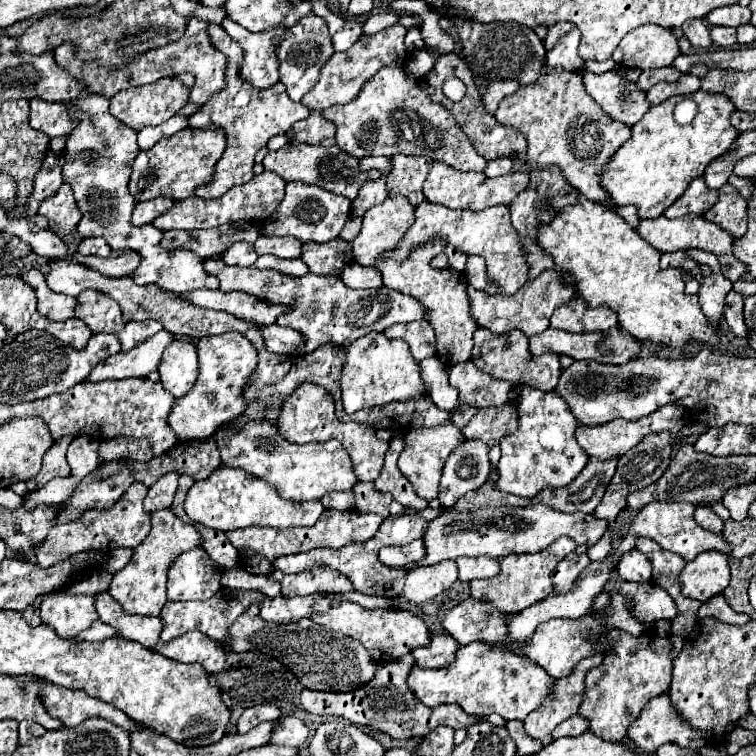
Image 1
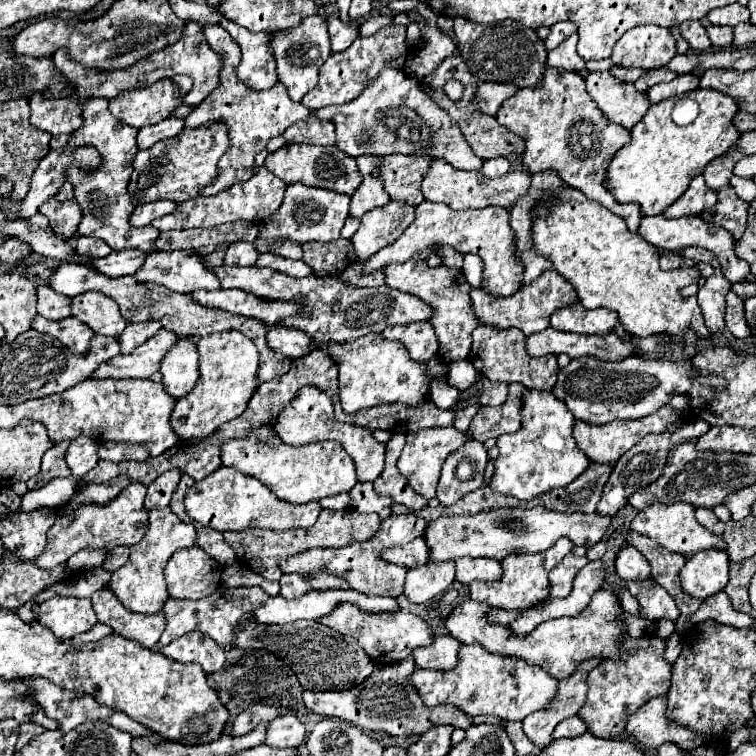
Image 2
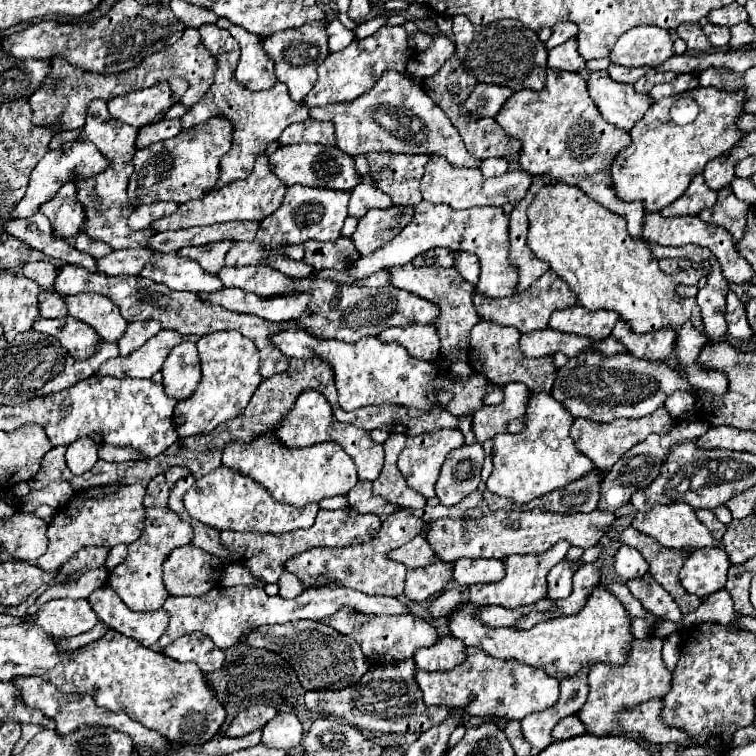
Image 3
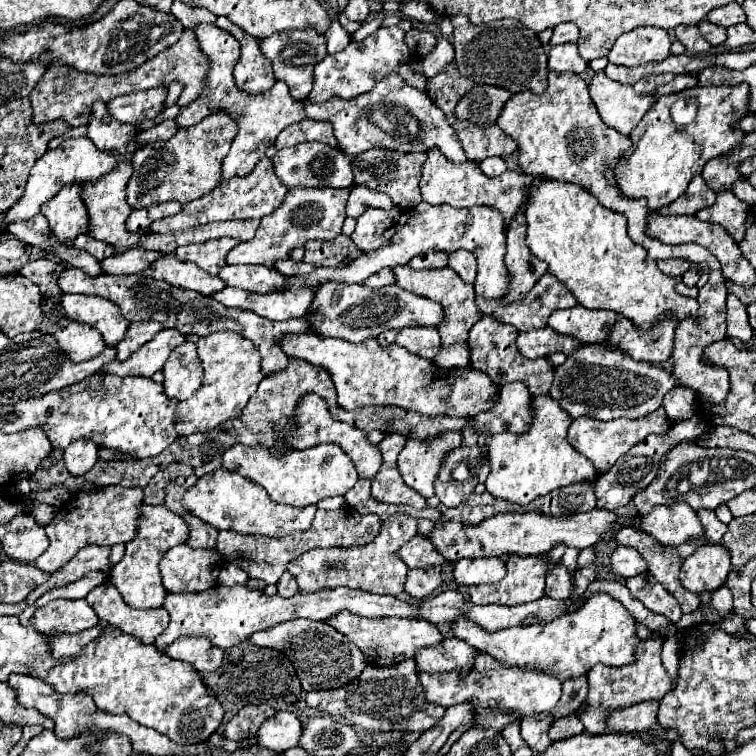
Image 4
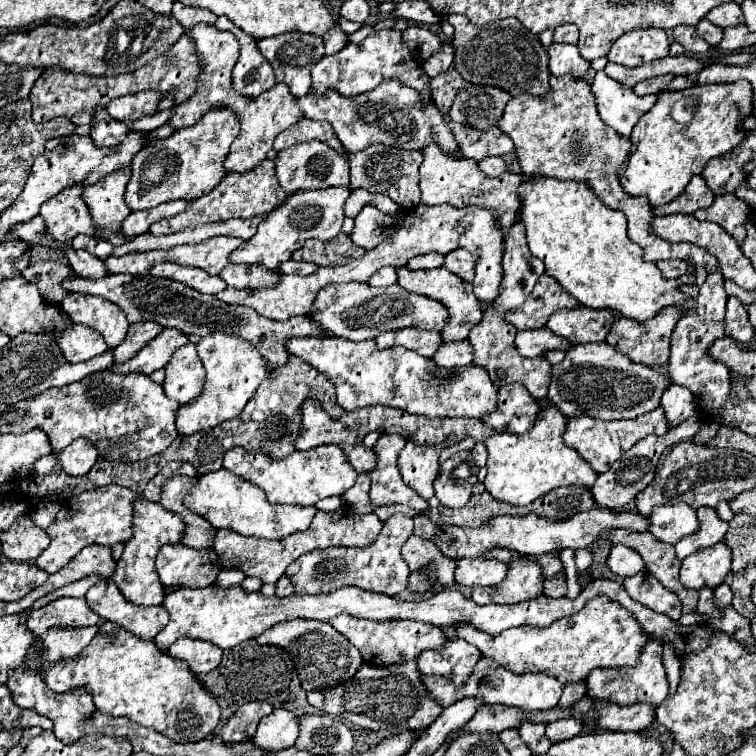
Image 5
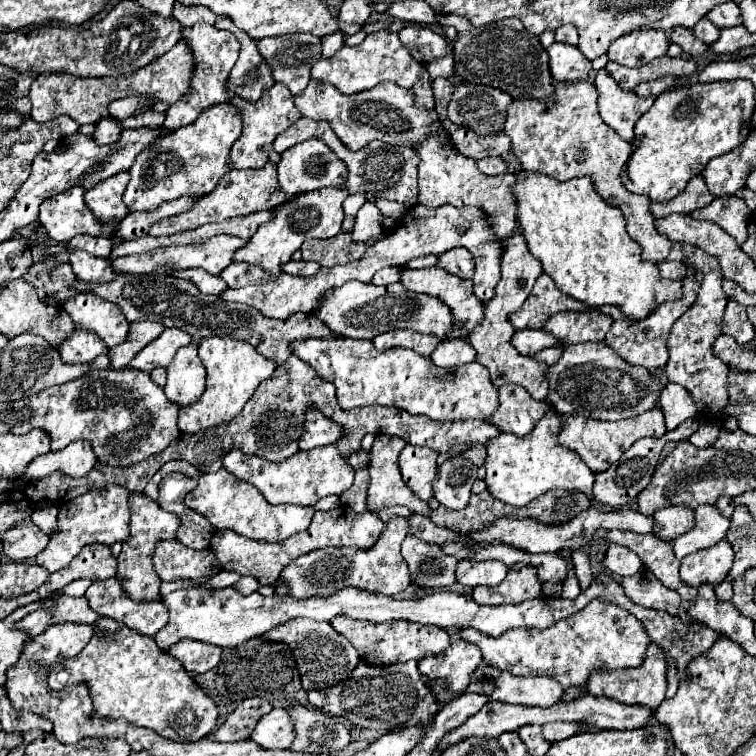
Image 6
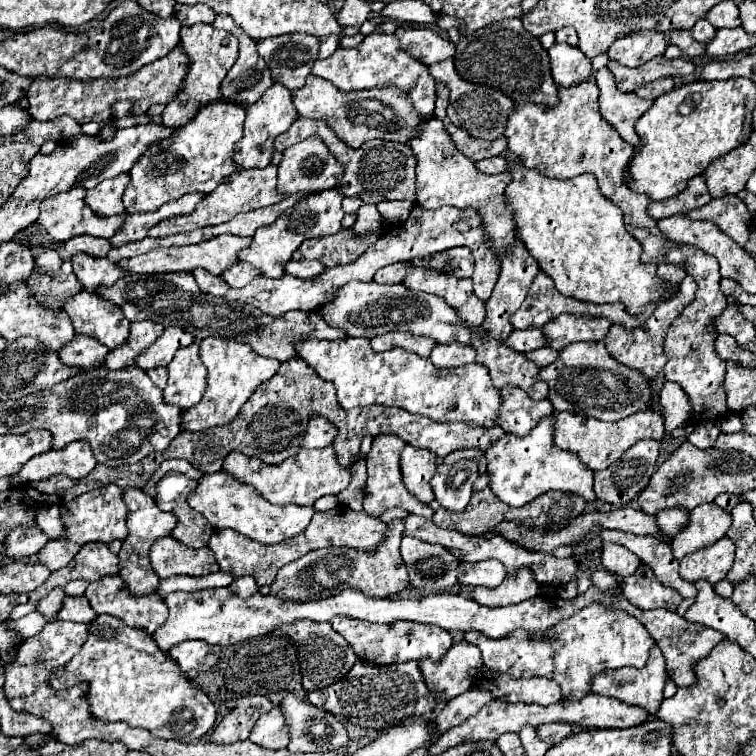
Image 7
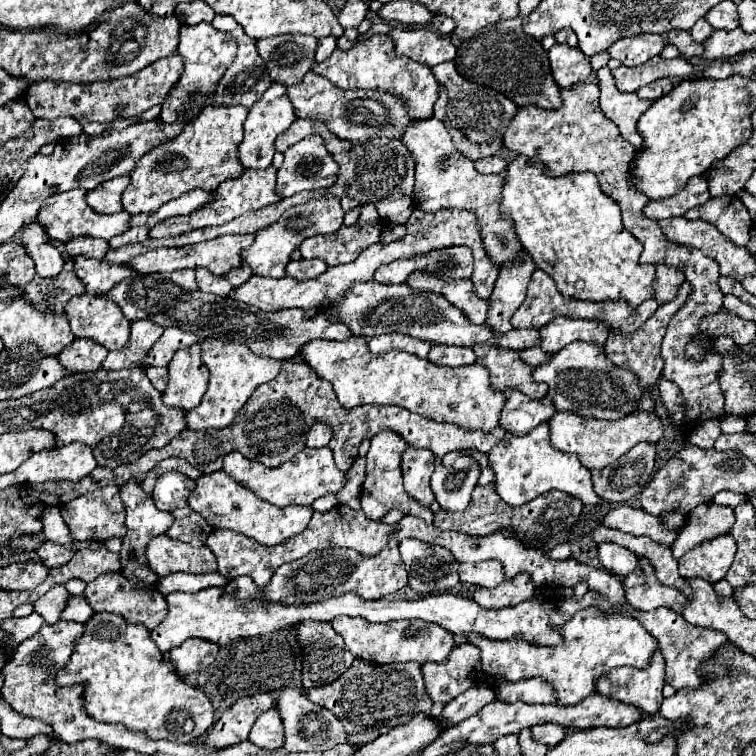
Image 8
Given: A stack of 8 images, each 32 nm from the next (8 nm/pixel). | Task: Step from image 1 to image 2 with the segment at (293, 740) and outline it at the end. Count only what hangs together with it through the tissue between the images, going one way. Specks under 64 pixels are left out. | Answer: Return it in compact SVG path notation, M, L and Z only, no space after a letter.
M284 714L270 722L266 744L278 748L298 748L306 742L306 734L304 724L294 714Z

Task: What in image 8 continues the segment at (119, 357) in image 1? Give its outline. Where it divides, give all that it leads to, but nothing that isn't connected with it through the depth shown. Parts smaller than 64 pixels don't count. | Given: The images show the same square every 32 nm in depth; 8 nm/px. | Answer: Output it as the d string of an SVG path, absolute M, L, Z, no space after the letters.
M166 328L164 334L158 338L158 342L150 348L150 352L142 358L142 366L168 366L172 356L176 354L176 350L186 348L190 344L198 342L198 338L194 334L186 334L184 330L178 328Z

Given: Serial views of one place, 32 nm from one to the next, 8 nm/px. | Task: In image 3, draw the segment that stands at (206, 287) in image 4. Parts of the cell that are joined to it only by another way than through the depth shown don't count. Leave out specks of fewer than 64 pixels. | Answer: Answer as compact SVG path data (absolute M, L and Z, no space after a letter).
M178 252L152 256L138 276L162 282L170 290L216 292L222 288L222 282L218 282L216 274L206 274L196 260L182 258Z

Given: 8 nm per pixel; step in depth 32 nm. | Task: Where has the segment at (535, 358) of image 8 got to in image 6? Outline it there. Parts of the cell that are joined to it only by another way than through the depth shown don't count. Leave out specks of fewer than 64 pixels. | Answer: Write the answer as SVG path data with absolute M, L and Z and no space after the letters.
M552 348L552 350L542 350L542 354L534 356L538 362L546 362L546 364L556 364L562 358L562 350L560 348Z

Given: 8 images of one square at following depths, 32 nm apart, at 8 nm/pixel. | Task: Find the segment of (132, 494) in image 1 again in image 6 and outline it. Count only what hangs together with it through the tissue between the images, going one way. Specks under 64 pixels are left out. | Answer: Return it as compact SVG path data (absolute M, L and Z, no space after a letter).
M110 484L98 490L90 490L70 502L63 502L58 512L58 526L50 534L50 544L36 556L36 564L48 572L56 572L72 562L72 558L88 544L106 544L124 542L130 536L130 508L128 508L130 490Z

